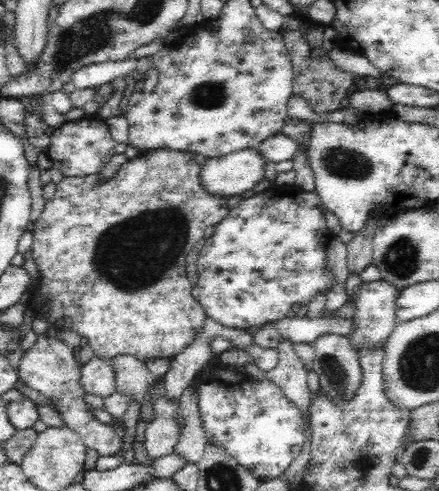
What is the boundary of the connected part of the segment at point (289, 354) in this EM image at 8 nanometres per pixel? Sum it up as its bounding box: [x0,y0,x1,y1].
[264,338,310,418]

